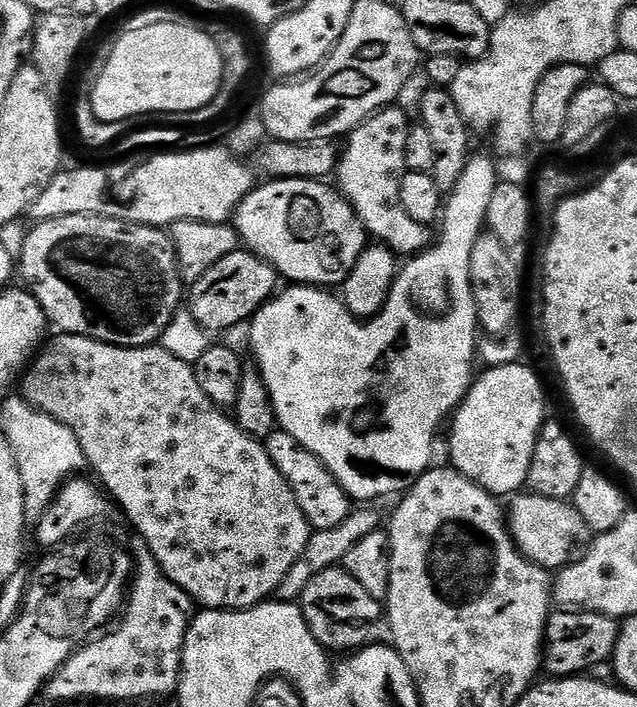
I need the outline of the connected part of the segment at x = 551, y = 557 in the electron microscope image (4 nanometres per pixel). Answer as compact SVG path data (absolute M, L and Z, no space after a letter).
M517 495L511 501L512 509L509 507L506 512L508 530L521 554L539 568L549 570L559 570L580 559L594 539L592 528L586 526L586 518L582 518L582 514L578 514L575 506L567 500L524 495Z

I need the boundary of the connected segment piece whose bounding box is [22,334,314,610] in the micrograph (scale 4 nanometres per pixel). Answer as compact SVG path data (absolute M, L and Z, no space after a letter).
M56 334L56 337L50 340L43 345L42 351L29 363L23 373L22 395L42 414L50 414L50 418L60 420L70 430L74 430L74 438L78 438L78 446L82 446L87 467L96 471L95 479L102 485L103 491L115 503L116 500L120 503L125 518L136 527L137 534L144 539L141 540L143 547L152 551L166 578L170 578L170 582L178 585L204 610L254 608L257 604L265 603L269 598L275 597L286 574L290 574L292 567L304 557L308 539L314 530L309 526L306 514L302 514L302 506L298 506L298 498L294 498L286 478L282 478L278 466L274 466L263 443L243 432L237 426L235 419L226 414L225 409L210 402L210 398L206 398L206 393L202 391L202 386L198 386L195 367L174 358L174 354L167 352L163 346L123 348L91 340L85 336L67 334Z

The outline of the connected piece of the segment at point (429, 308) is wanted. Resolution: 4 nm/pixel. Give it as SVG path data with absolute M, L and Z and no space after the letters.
M473 155L469 159L462 178L458 180L458 186L447 197L442 213L444 229L438 232L438 239L431 246L425 248L419 256L411 257L405 263L408 264L405 268L403 265L399 269L386 306L376 316L365 320L361 319L344 305L344 301L339 295L331 296L328 293L331 291L325 290L323 287L288 286L284 293L281 291L267 304L263 304L250 321L252 352L256 355L254 364L255 367L259 368L260 376L266 382L266 390L270 394L272 405L276 411L277 425L286 434L293 436L303 448L310 450L310 454L314 454L321 460L353 501L372 502L368 500L376 500L379 496L392 496L395 492L397 494L407 492L416 483L417 476L421 476L433 467L432 455L436 452L436 435L439 434L440 427L443 424L445 427L449 423L450 417L459 408L464 401L464 396L472 387L474 379L472 363L476 360L478 321L472 279L470 278L470 254L474 254L474 242L478 242L478 238L485 231L488 211L490 210L490 198L494 198L497 183L495 162L488 156Z

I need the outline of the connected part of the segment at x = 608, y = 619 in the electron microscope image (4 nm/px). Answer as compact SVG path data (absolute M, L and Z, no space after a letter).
M556 610L549 615L542 645L542 668L552 678L576 678L611 661L620 637L617 617L583 610Z

